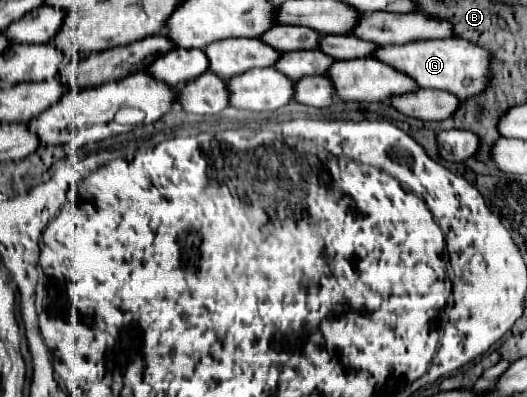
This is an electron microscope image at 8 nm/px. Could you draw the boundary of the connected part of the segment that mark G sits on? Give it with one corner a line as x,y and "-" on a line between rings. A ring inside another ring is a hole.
464,38
420,40
420,42
412,42
412,44
404,44
404,46
384,46
384,48
378,48
374,58
408,74
422,88
446,90
446,92
458,96
460,100
478,96
478,92
484,92
486,84
490,82
492,54
486,52
486,48
482,48
474,42
468,42

